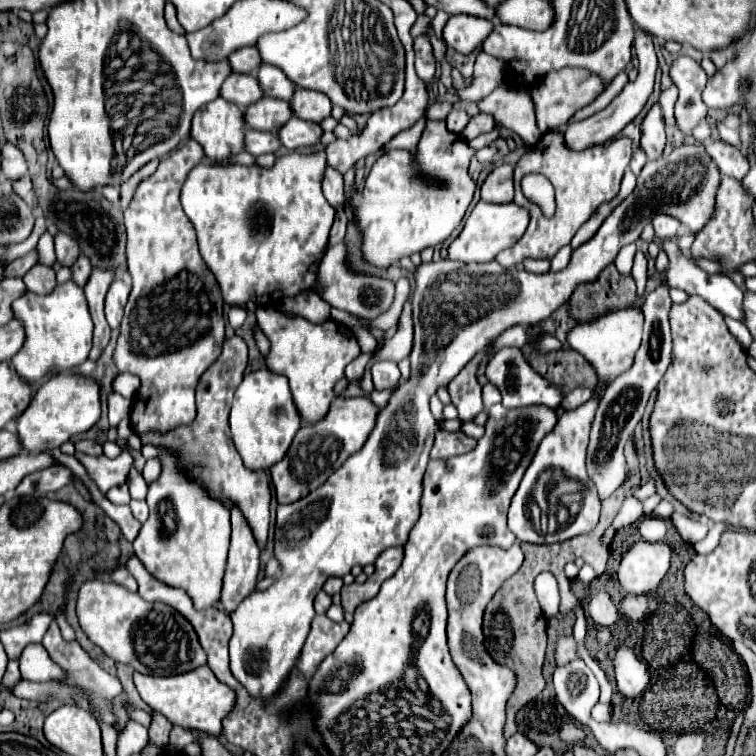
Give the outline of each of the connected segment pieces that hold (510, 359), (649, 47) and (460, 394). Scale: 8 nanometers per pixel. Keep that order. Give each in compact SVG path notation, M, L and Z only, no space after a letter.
M502 348L498 354L494 354L486 366L486 376L490 382L496 382L498 388L502 390L504 408L526 408L526 406L556 408L562 402L562 390L546 382L534 370L530 370L530 364L524 360L520 348Z
M634 26L634 34L636 34L636 40L634 40L634 48L636 48L636 56L640 60L640 66L638 66L638 78L634 82L628 82L624 86L624 90L610 102L608 108L596 112L594 116L586 118L586 120L580 120L580 122L574 122L570 124L566 130L564 130L564 144L570 148L570 150L586 150L590 146L596 146L596 144L604 144L606 140L614 138L620 130L624 130L626 124L630 124L638 114L640 110L644 108L648 96L652 94L652 86L654 86L654 74L658 70L658 60L656 60L656 52L654 52L654 36L646 30L640 30L638 26Z
M484 352L476 354L470 364L464 366L464 370L448 384L448 394L452 398L452 404L458 408L460 420L472 420L478 412L484 410L482 398L480 398L480 384L476 380L476 368L478 362L484 358Z

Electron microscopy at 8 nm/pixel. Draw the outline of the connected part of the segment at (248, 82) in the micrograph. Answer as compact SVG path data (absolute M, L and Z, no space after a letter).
M232 72L226 82L222 84L220 96L242 106L248 108L250 104L258 102L264 96L264 90L258 84L258 78L254 74L236 74Z

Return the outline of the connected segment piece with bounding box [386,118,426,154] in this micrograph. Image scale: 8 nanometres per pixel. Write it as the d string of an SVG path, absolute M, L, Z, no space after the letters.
M420 118L412 128L408 130L402 130L400 134L396 134L388 144L386 144L386 150L390 148L406 148L410 154L416 154L416 148L418 140L420 140L420 134L422 134L422 128L424 128L424 118Z

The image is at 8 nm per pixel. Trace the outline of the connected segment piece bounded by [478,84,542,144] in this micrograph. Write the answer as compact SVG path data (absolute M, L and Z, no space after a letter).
M500 84L490 96L478 102L478 112L490 114L496 126L516 132L528 144L534 144L542 134L534 126L534 108L530 106L530 92Z

